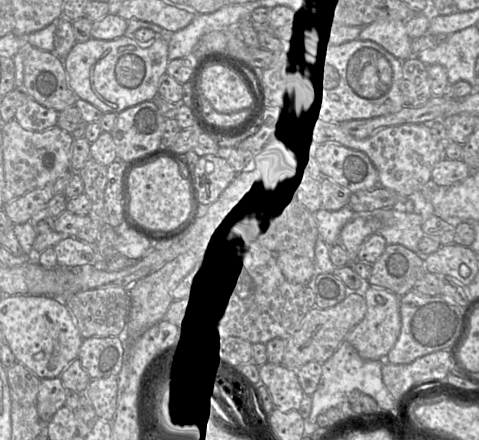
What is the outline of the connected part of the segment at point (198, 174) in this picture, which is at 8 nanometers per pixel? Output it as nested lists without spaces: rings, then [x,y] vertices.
[[[206,155],[193,166],[197,197],[202,206],[214,203],[238,174],[228,161],[217,155]]]

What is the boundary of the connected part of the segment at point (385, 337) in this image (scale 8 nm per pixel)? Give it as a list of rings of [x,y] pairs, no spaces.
[[[368,281],[362,293],[367,305],[366,314],[346,335],[345,341],[350,343],[364,359],[385,360],[401,331],[400,297],[386,289],[368,285]]]

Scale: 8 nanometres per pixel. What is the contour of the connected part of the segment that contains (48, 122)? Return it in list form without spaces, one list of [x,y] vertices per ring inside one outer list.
[[[23,93],[14,119],[26,130],[43,131],[57,125],[58,113],[52,108],[42,106],[32,97]]]

